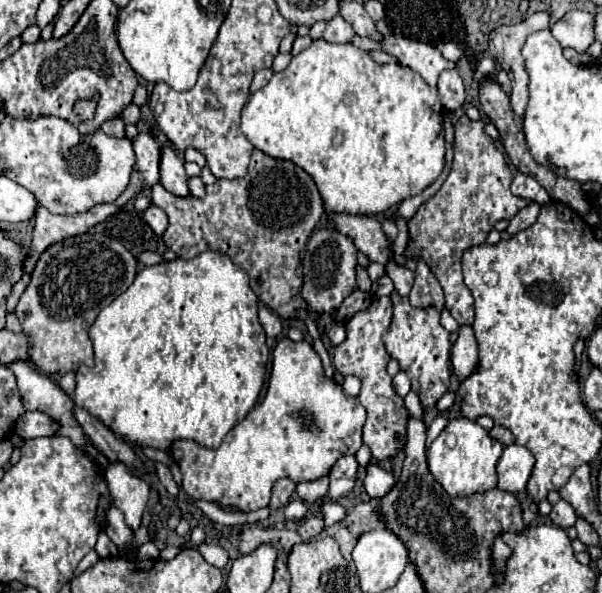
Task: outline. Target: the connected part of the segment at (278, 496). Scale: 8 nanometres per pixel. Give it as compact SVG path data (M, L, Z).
M280 479L274 489L272 489L272 499L270 499L270 509L276 511L278 507L284 507L288 505L288 501L292 499L294 495L294 489L296 489L296 483L290 481L290 479Z

